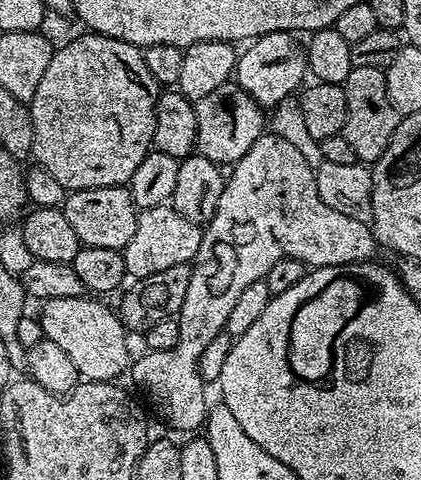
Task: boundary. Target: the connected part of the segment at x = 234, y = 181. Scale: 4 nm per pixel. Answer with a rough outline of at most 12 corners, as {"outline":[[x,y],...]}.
{"outline":[[264,134],[230,169],[177,313],[129,377],[179,432],[199,363],[275,262],[357,264],[377,241]]}

